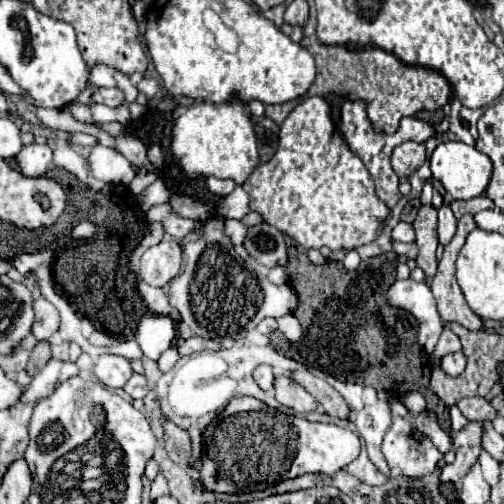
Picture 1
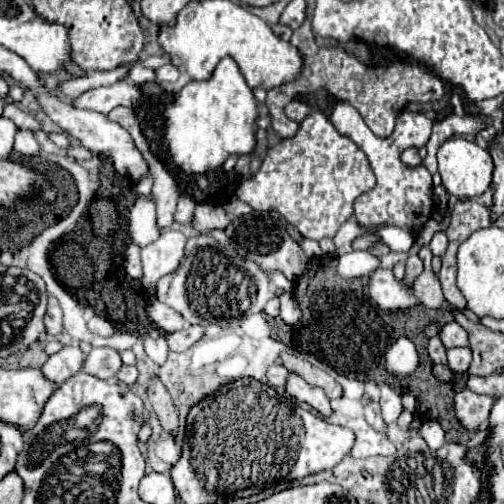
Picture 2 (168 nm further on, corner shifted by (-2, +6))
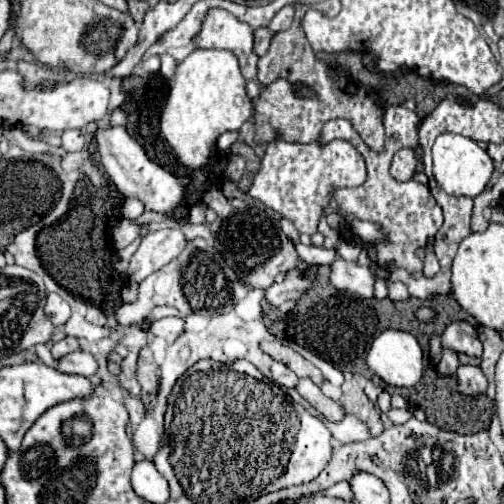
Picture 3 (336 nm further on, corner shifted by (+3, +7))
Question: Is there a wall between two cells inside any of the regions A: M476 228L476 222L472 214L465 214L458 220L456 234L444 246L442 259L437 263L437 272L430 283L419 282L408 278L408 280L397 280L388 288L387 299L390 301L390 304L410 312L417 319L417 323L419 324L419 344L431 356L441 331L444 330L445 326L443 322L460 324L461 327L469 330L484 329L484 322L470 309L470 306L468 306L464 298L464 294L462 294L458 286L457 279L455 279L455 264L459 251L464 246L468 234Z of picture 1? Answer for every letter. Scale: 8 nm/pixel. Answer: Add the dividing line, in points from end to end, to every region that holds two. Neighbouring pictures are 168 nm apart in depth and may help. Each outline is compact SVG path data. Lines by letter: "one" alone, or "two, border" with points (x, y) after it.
A: two, border (430, 283), (437, 311), (443, 321)

